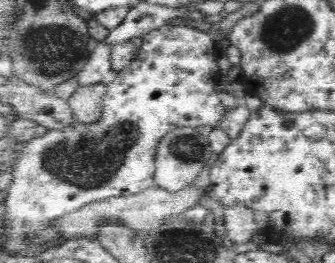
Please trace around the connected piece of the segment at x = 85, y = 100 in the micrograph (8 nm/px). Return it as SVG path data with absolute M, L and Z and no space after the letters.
M92 82L80 84L74 93L67 99L67 104L72 110L73 119L91 122L98 119L101 113L101 103L107 92L106 83Z

